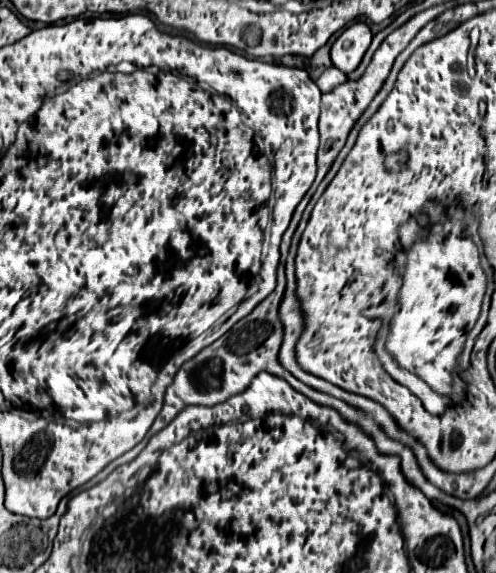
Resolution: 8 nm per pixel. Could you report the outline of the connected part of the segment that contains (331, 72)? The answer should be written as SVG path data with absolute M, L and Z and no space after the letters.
M329 67L327 71L321 73L321 77L317 79L317 85L319 85L319 89L321 89L323 93L327 93L327 91L331 91L333 87L345 83L347 79L349 79L349 77L347 77L343 71L337 71L337 67Z

